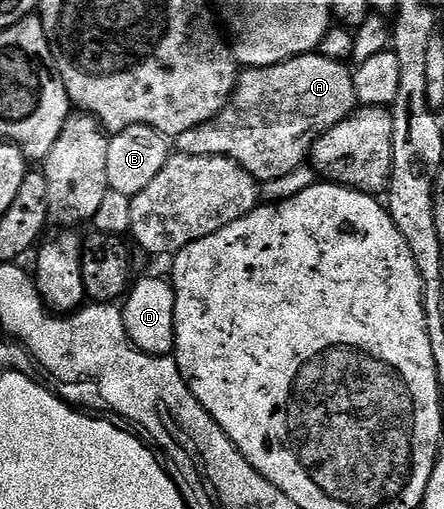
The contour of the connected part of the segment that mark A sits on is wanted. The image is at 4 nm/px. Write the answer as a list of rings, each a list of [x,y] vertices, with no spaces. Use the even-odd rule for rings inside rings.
[[[317,53],[297,55],[276,65],[245,68],[237,76],[234,92],[225,109],[206,123],[188,129],[188,133],[177,135],[176,151],[192,157],[225,157],[263,185],[303,166],[315,141],[328,133],[328,129],[344,121],[355,109],[354,77],[346,63],[337,63]]]

